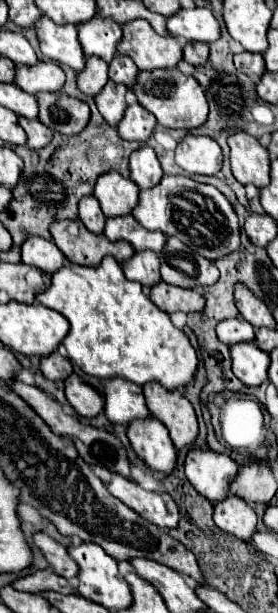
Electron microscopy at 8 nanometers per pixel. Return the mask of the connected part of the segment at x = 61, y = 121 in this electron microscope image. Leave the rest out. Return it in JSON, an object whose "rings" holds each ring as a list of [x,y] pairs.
{"rings":[[[39,93],[39,119],[63,135],[77,135],[89,123],[89,105],[65,93]]]}

